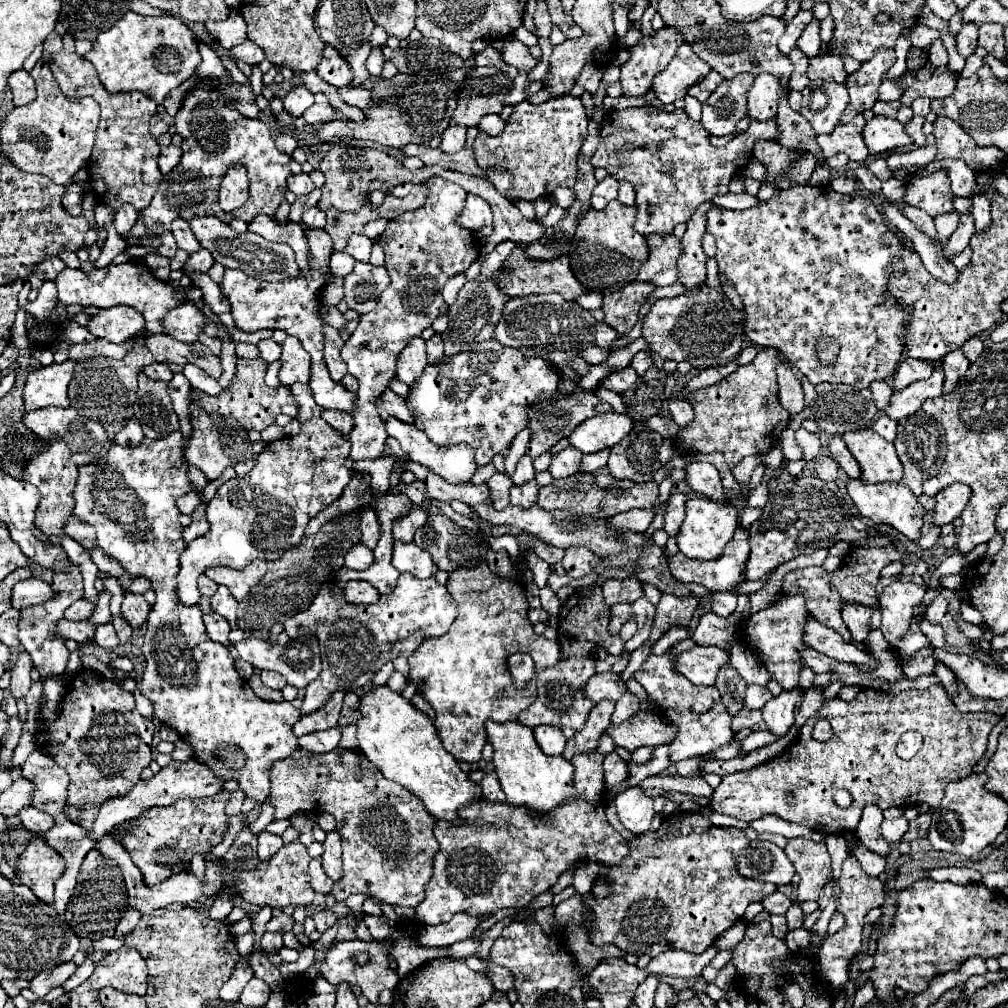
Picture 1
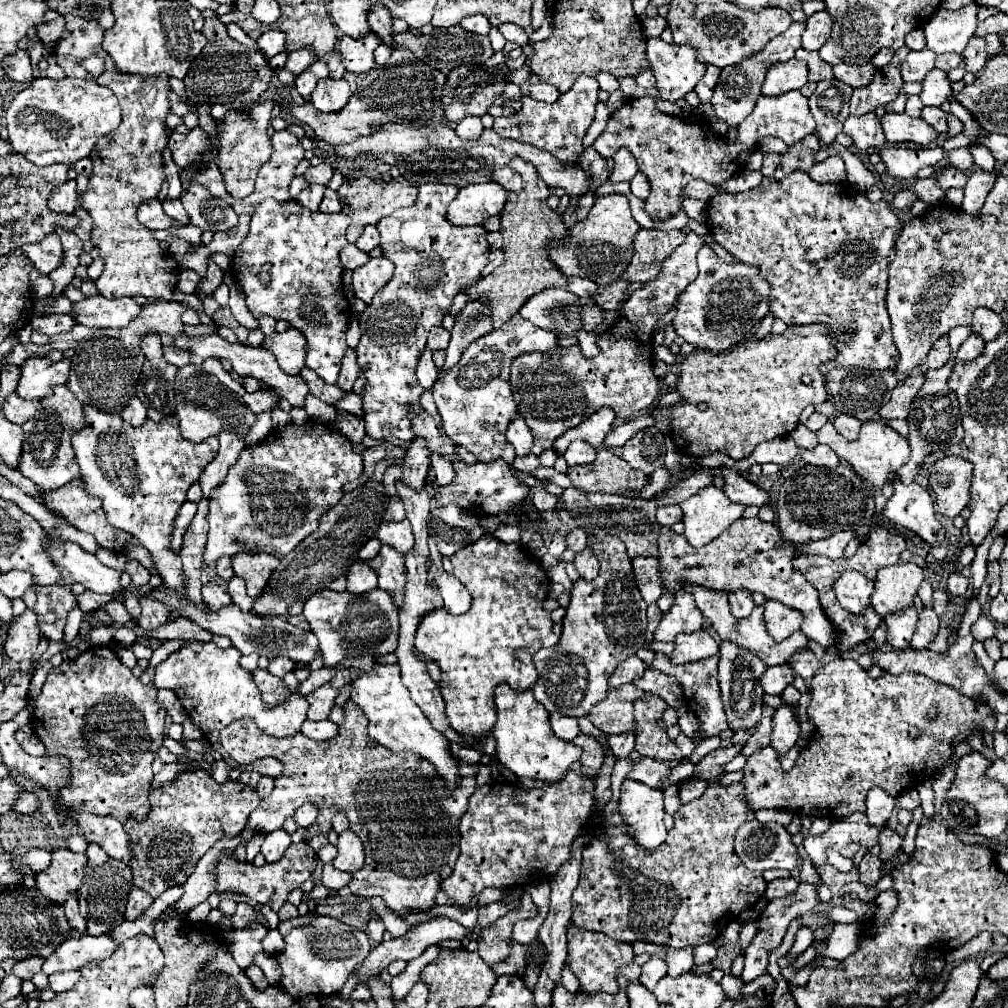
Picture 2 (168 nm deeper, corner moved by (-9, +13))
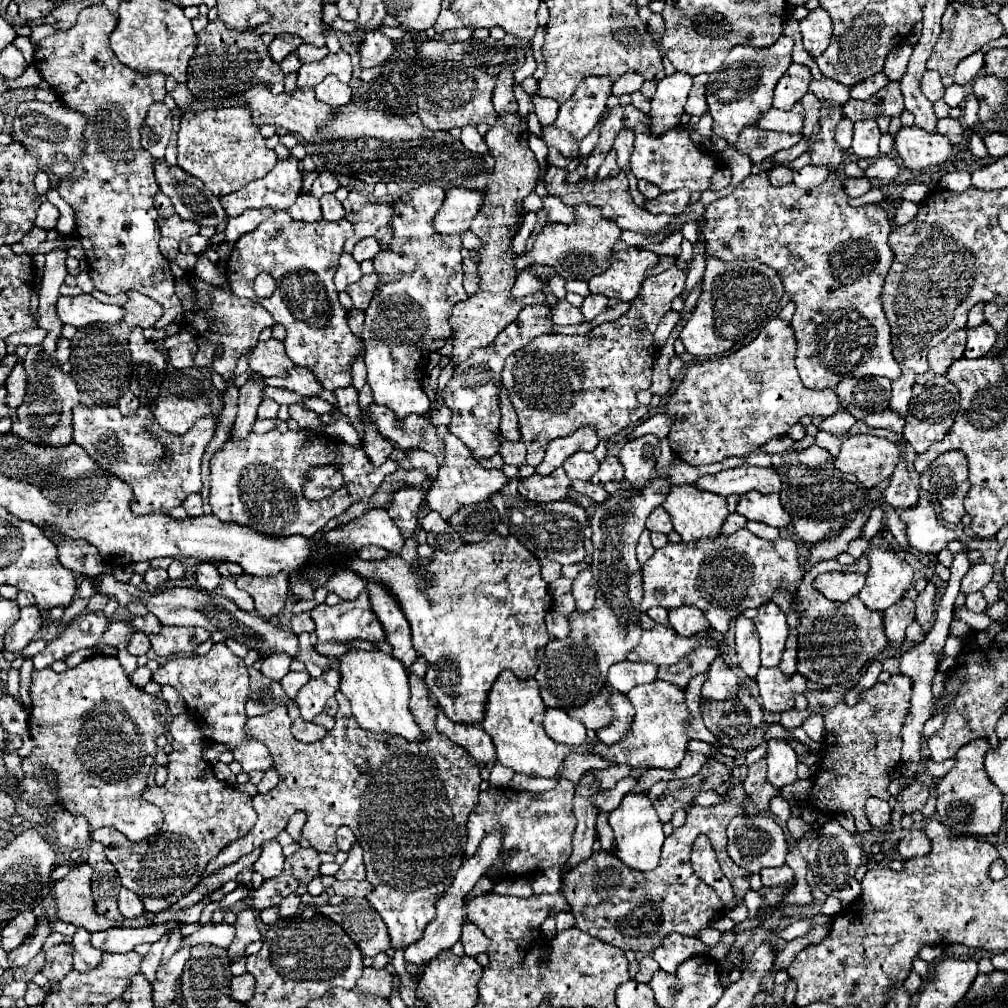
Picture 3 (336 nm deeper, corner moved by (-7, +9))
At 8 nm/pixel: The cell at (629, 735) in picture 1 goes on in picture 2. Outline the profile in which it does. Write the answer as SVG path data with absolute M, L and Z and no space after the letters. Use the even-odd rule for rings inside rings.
M626 685L614 691L608 691L608 697L602 703L596 703L590 711L590 721L606 735L636 731L634 703L644 697L644 691Z

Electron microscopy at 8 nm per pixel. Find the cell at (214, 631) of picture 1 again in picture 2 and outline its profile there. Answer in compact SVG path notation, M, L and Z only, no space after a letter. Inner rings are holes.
M206 585L206 587L202 587L202 597L204 597L206 605L210 607L210 611L220 611L220 609L232 605L230 595L220 585Z

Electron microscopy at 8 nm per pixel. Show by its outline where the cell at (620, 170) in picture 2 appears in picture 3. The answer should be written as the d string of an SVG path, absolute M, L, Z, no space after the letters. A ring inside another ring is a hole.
M622 127L614 139L614 149L618 153L618 165L620 169L628 169L628 159L632 155L632 147L634 147L634 131L630 127Z

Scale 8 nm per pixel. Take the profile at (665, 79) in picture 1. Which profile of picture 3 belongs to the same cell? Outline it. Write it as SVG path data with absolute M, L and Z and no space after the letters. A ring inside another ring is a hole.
M674 73L658 83L658 91L652 97L652 109L648 113L654 137L678 127L690 89L692 77L684 73Z

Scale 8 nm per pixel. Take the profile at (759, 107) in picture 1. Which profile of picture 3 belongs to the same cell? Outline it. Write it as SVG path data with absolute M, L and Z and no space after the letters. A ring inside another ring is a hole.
M792 63L774 89L774 107L790 111L794 103L798 103L808 93L810 81L812 81L810 69L806 65Z

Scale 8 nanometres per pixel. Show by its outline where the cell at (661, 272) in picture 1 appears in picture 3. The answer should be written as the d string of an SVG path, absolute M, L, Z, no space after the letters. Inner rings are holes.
M618 241L612 247L612 265L602 275L596 275L588 281L592 295L604 295L608 299L632 301L644 281L644 273L648 267L658 263L658 255L652 251L642 251L636 247L628 247Z

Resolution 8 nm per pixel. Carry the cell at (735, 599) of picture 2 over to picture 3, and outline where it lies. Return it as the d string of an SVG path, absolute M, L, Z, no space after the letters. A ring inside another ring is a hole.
M738 615L736 623L734 623L734 631L736 631L738 665L754 681L756 673L760 669L760 653L758 653L760 649L758 649L758 639L756 639L756 627L754 627L752 619Z

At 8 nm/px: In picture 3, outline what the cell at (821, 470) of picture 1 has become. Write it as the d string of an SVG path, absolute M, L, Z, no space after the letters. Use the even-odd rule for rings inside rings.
M810 445L810 447L806 447L806 449L802 449L802 451L798 453L800 465L806 465L806 467L820 467L820 465L824 465L828 459L830 459L830 453L828 453L826 449L818 447L818 445Z

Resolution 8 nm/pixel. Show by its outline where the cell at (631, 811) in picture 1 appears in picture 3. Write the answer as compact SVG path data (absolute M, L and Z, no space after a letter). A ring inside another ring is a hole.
M628 793L620 807L612 811L612 815L608 817L610 827L614 829L616 835L616 857L630 869L636 871L652 871L658 865L660 859L660 849L664 843L664 833L662 833L662 823L660 819L656 819L656 811L652 811L652 803L648 803L646 795L634 795Z

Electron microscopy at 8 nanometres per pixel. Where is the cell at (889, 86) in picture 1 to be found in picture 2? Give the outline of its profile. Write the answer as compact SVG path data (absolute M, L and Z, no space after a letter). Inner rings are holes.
M930 49L922 51L910 51L908 57L902 63L902 79L904 81L922 81L926 73L934 67L936 55Z

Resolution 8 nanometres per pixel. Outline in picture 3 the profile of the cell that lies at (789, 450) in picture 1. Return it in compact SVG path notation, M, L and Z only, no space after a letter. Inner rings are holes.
M852 435L834 457L834 467L842 473L856 475L866 489L872 489L890 479L898 457L898 447L888 439L874 435Z

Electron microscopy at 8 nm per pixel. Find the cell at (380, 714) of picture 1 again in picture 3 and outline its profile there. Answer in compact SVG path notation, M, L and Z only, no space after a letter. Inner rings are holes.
M350 649L342 657L338 657L338 671L342 675L340 691L350 699L352 713L362 729L388 731L408 741L422 739L420 727L416 725L412 713L408 711L408 699L410 699L408 673L398 659L380 649L374 651Z

